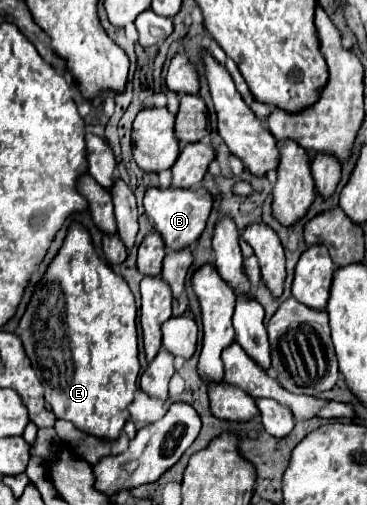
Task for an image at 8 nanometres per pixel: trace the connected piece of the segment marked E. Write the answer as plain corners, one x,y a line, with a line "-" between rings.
72,224
66,240
52,260
46,276
38,284
32,302
28,304
22,320
22,344
32,360
56,418
72,422
80,432
100,440
116,442
122,426
130,418
128,406
138,390
138,337
137,307
134,296
122,276
118,276
94,250
90,234
80,224

